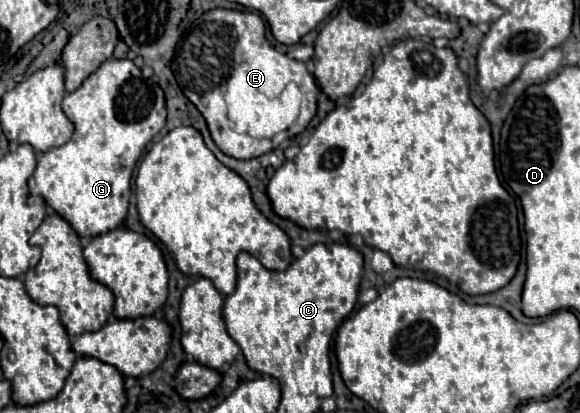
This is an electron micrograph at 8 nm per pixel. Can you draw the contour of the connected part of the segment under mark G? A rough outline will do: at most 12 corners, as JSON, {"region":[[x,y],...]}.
{"region":[[133,60],[63,100],[67,144],[37,158],[31,198],[79,236],[123,224],[131,176],[165,126]]}

